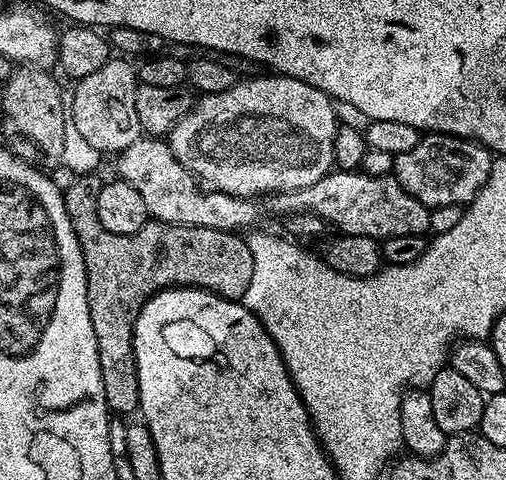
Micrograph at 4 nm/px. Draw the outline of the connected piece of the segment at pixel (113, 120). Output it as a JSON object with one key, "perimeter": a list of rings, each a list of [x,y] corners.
{"perimeter":[[[113,57],[108,60],[102,69],[90,73],[90,77],[79,80],[75,84],[76,92],[70,95],[70,127],[73,132],[80,134],[80,139],[88,147],[96,151],[125,151],[133,141],[141,138],[140,122],[138,121],[138,108],[134,105],[136,88],[138,86],[138,71],[131,67],[129,60],[124,57]]]}

